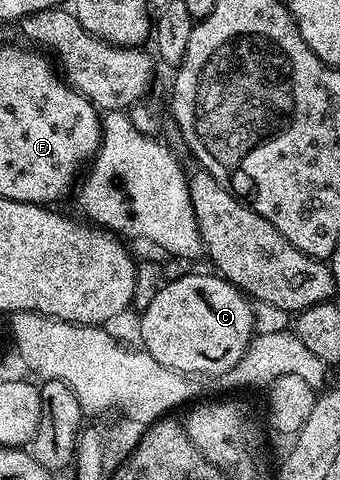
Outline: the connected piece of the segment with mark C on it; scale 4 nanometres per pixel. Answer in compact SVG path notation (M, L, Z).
M193 271L175 281L166 281L156 292L152 303L140 313L142 319L138 325L139 331L142 332L140 345L145 352L152 355L152 359L156 359L156 363L164 363L164 367L172 367L187 375L203 375L202 373L217 375L234 369L246 354L246 349L255 336L251 298L225 277L210 273Z

